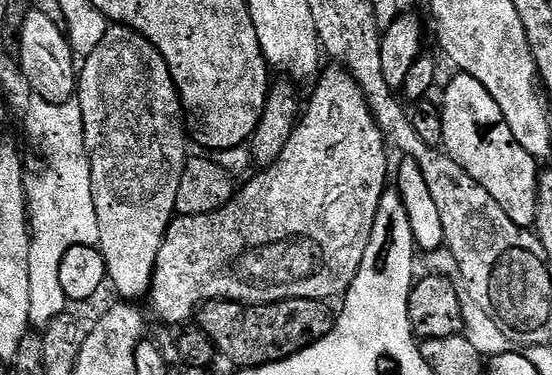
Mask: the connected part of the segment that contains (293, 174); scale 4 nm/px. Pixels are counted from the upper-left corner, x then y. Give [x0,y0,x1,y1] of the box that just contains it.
[147,68,391,323]

